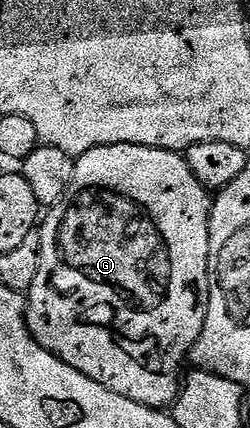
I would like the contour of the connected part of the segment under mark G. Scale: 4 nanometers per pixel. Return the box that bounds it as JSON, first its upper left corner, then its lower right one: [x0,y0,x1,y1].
[27,144,210,410]

